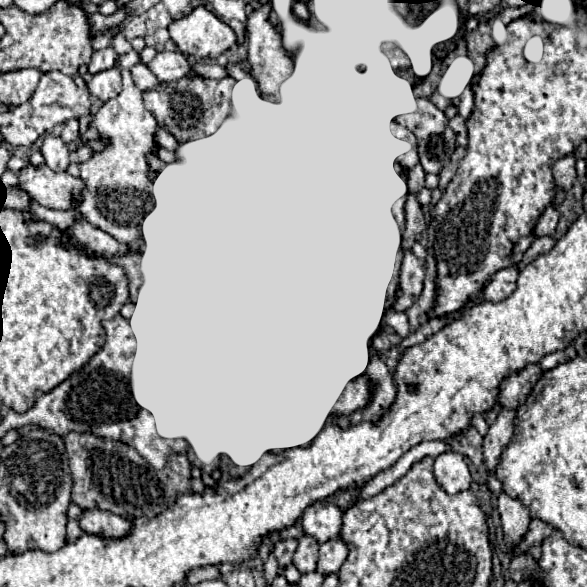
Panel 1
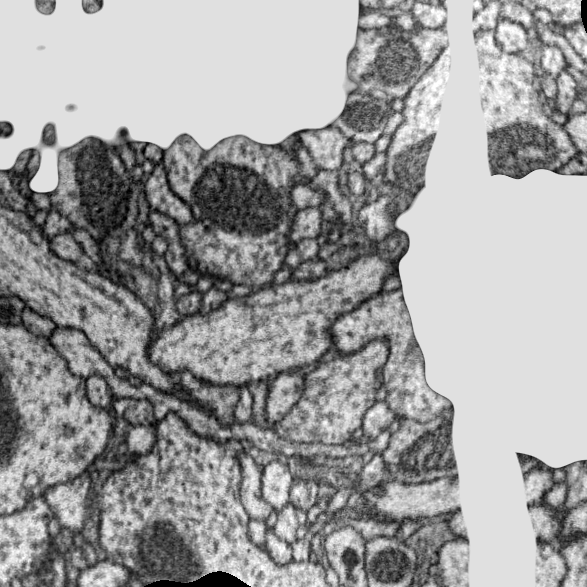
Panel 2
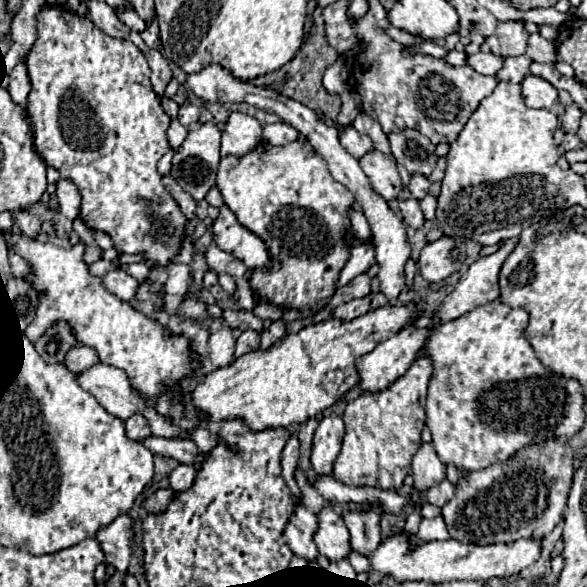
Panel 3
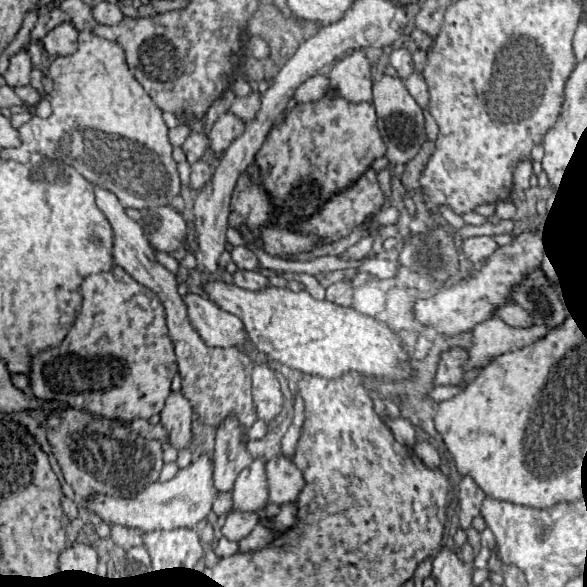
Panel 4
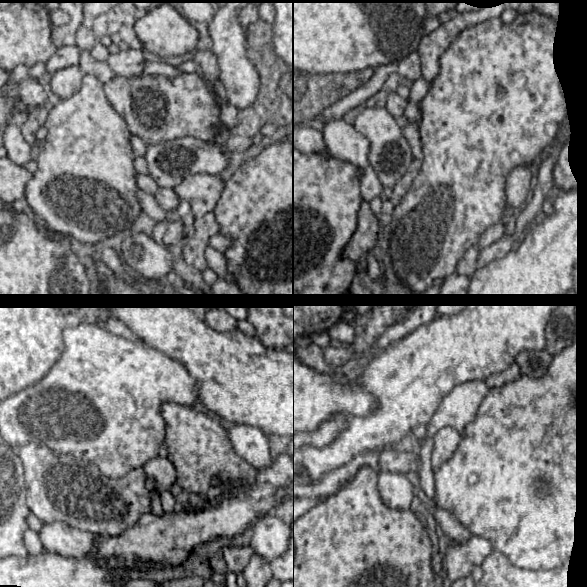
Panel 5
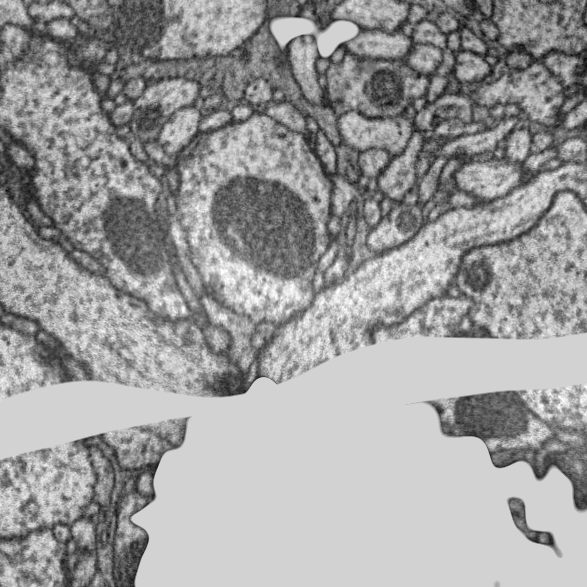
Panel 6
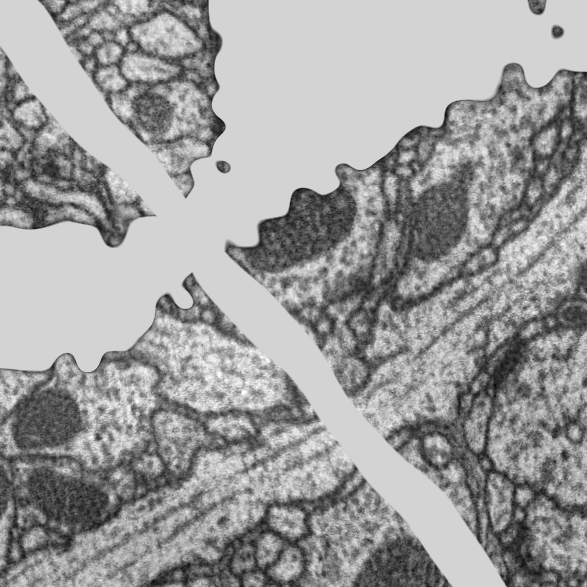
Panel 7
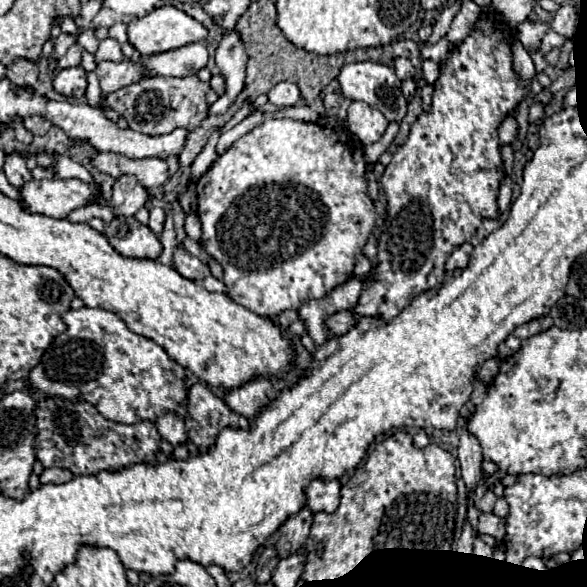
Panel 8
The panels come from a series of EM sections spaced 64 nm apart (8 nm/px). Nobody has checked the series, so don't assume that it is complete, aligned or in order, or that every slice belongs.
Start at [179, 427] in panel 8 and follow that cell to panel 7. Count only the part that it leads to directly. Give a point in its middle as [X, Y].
[151, 465]

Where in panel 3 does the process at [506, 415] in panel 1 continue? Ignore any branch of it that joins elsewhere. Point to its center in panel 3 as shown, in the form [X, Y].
[136, 429]

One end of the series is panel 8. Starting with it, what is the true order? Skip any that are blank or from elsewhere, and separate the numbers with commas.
8, 6, 7, 1, 5, 2, 3, 4

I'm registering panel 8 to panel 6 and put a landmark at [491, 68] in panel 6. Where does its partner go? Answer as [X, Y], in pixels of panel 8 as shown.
[49, 82]

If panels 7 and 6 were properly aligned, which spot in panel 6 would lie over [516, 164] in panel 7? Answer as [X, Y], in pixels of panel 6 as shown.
[47, 176]

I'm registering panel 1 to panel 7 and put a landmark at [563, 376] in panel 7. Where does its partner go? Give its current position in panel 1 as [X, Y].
[584, 414]

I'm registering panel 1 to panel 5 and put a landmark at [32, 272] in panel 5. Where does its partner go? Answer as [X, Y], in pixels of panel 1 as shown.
[73, 275]

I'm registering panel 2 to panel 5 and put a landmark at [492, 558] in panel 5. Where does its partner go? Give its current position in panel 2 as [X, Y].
[37, 508]

